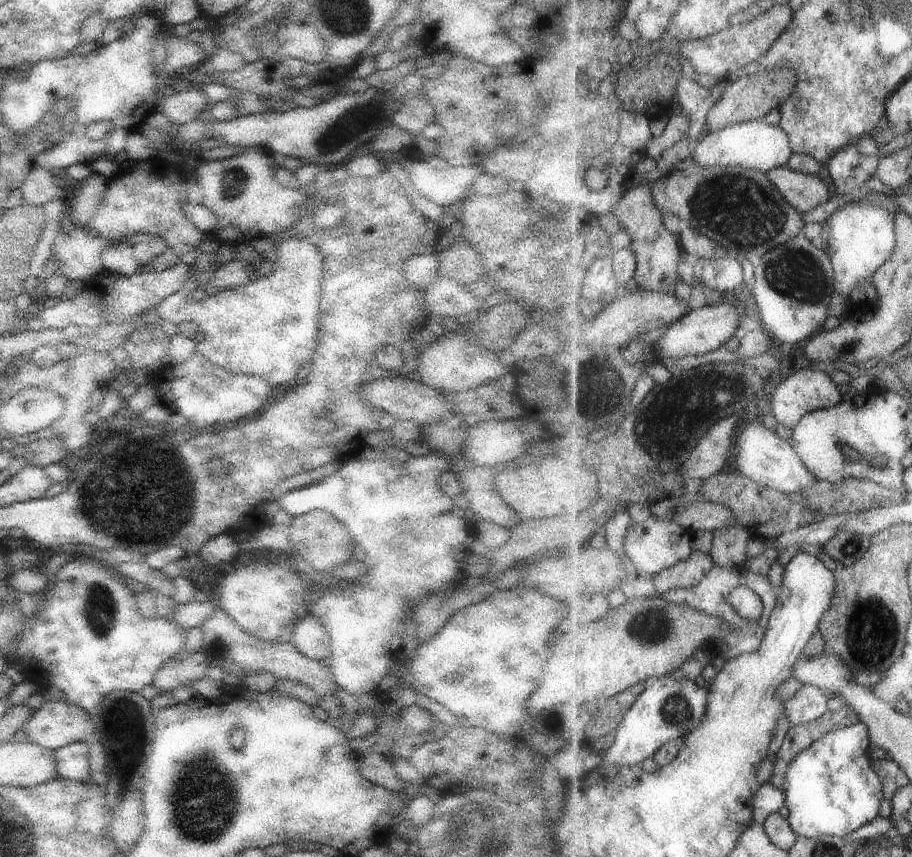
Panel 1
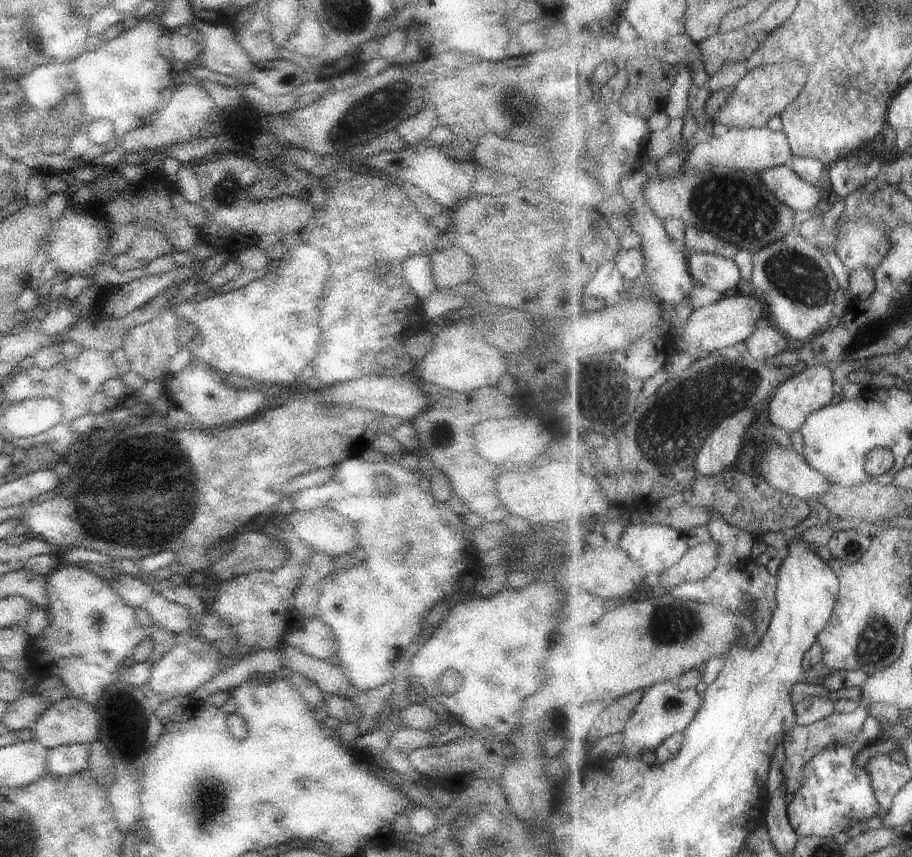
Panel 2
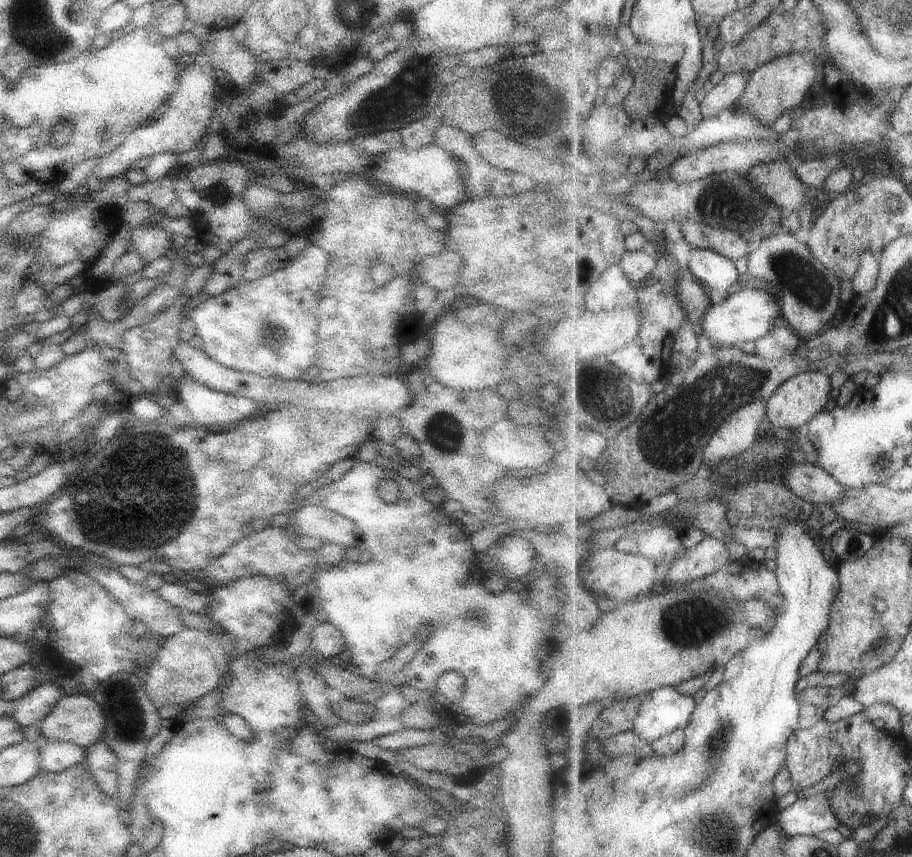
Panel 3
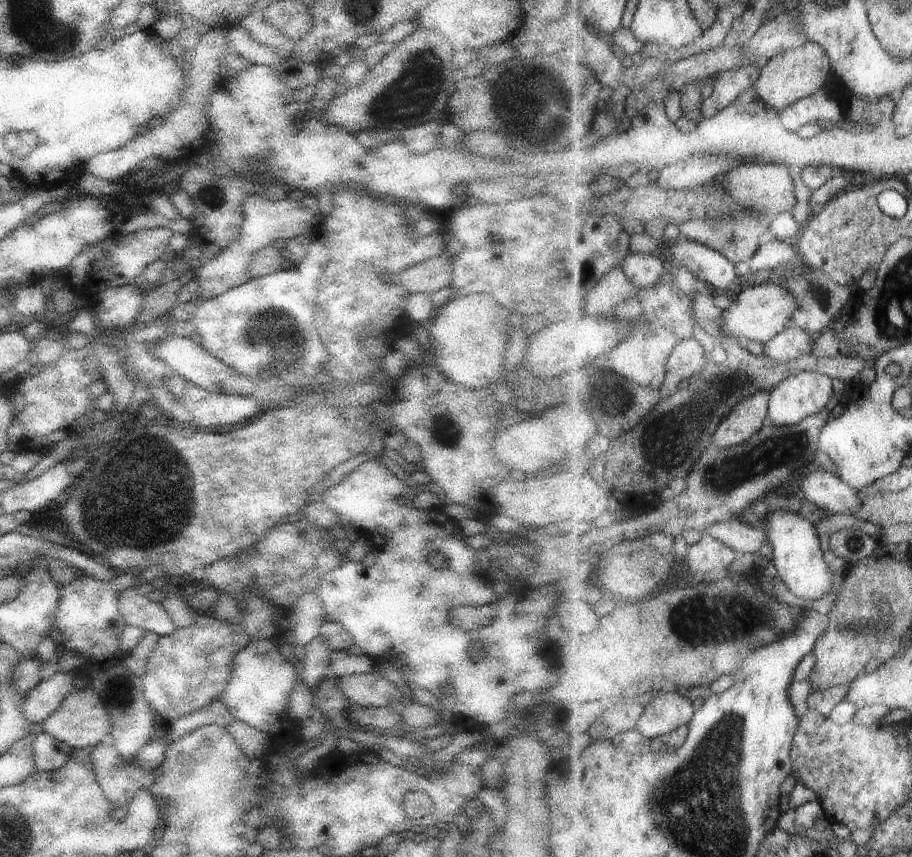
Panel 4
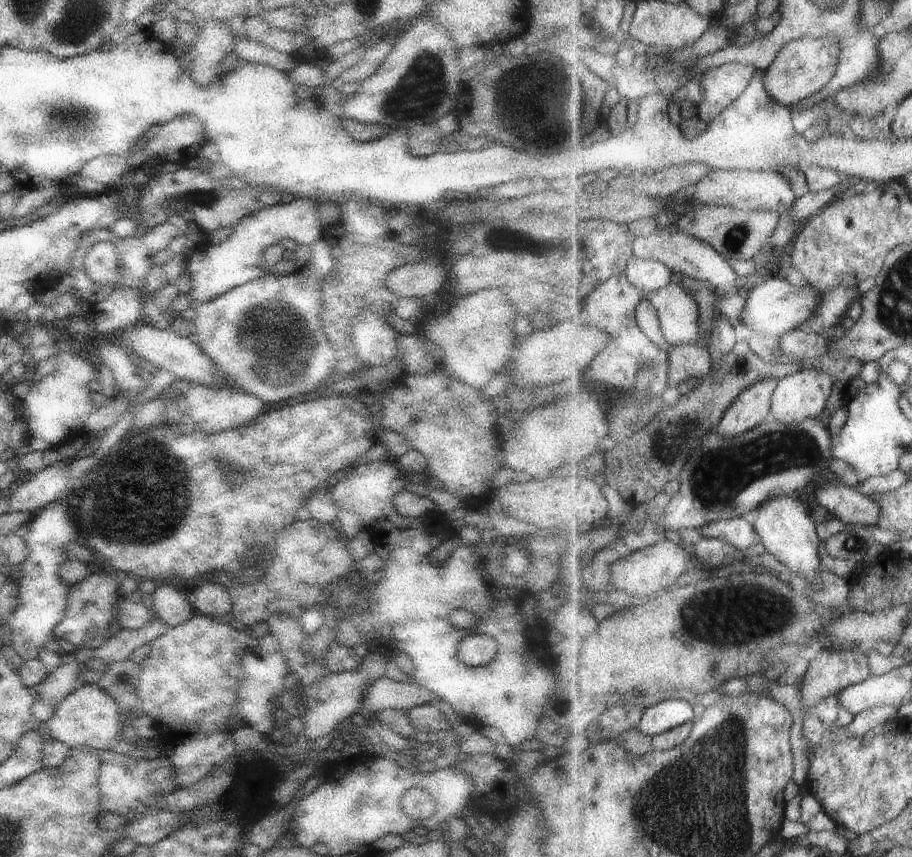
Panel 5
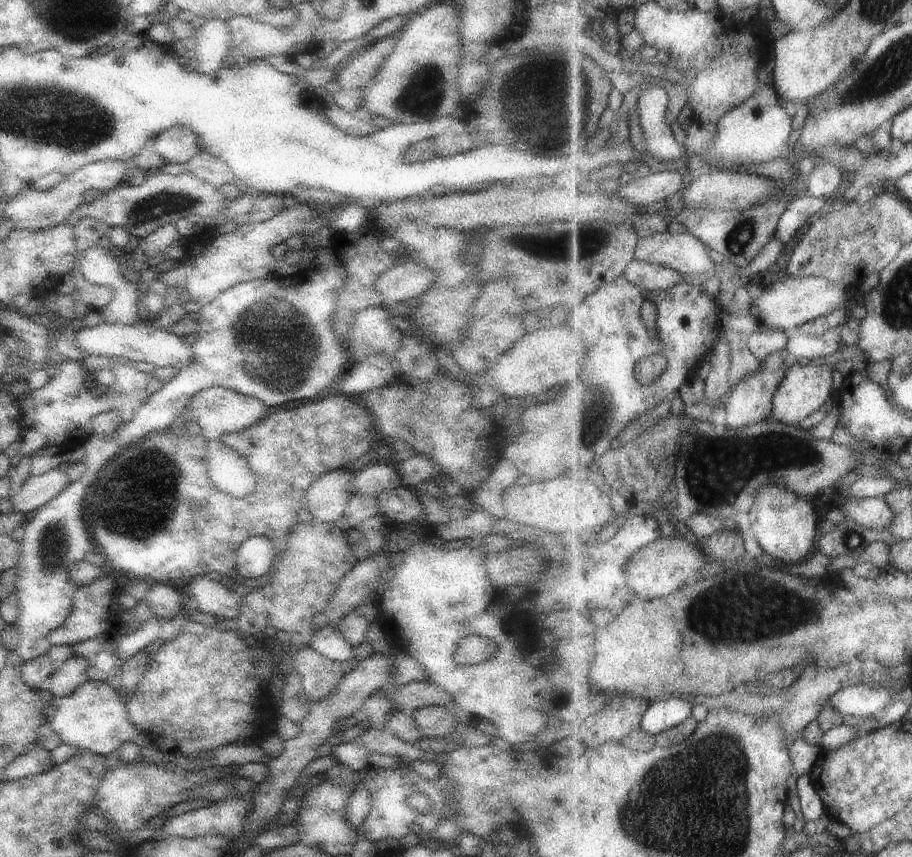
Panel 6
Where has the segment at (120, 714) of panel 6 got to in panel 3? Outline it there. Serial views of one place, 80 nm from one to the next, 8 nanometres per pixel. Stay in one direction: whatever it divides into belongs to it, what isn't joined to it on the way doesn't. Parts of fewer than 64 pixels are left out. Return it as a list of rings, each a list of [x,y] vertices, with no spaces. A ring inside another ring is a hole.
[[[87,693],[61,696],[51,712],[37,724],[40,728],[40,736],[44,739],[53,742],[70,742],[84,749],[103,739],[105,725],[103,712],[95,699]]]

